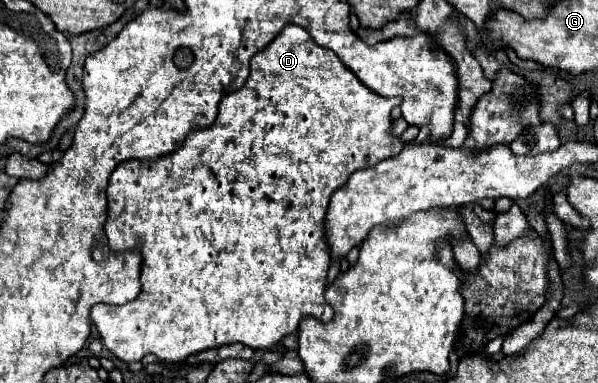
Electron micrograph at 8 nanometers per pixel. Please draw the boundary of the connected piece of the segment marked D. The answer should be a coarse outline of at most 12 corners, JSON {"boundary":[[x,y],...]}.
{"boundary":[[303,27],[107,187],[125,363],[333,319],[331,195],[391,109]]}

